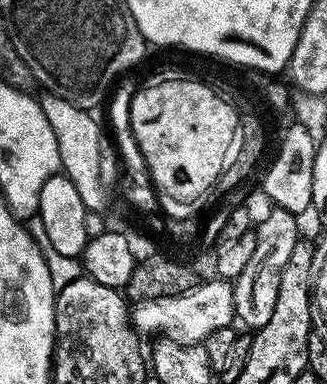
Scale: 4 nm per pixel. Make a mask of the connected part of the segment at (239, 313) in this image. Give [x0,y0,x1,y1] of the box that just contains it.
[232,207,300,331]

